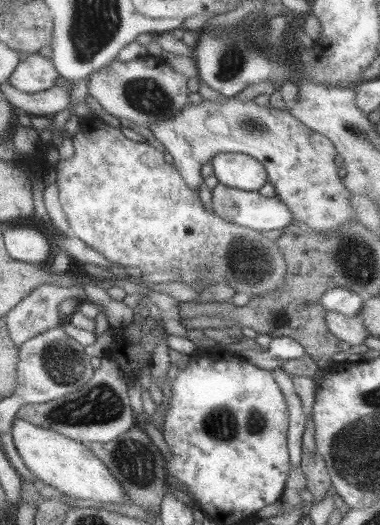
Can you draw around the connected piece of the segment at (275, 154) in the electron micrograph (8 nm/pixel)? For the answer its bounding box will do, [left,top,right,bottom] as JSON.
[147,97,356,234]

